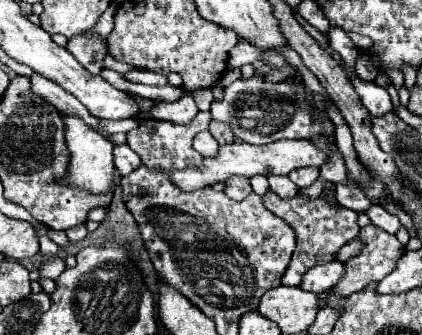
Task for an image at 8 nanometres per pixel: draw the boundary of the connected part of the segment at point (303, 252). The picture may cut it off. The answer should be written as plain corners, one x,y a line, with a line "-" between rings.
325,182
323,184
323,192
317,198
305,196
301,192
297,196
293,196
293,198
281,198
273,190
267,190
263,194
263,206
267,210
271,210
275,216
287,220
287,224
291,224
295,228
295,234
297,234
297,248
293,252
289,268
285,270
285,274
281,278
283,286
299,286
303,274
309,268
333,260
335,254
339,252
339,248
343,244
347,244
351,238
355,238
357,232
361,230
359,224
357,224
357,216
359,214
349,210
349,208
343,208
341,204
331,202
329,200
329,192
331,190
335,190
335,184
333,182

